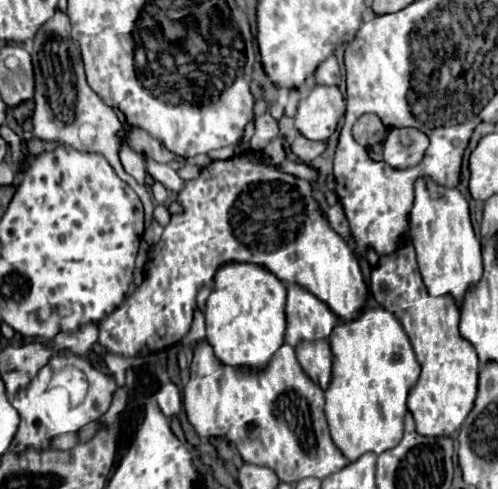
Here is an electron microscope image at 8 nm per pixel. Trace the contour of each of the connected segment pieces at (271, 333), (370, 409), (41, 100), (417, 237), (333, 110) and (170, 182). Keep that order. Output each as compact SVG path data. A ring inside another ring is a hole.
M228 264L218 270L214 292L206 300L206 342L212 346L216 358L228 366L244 366L252 370L264 370L274 352L284 344L284 304L286 286L274 274L256 264Z
M366 308L354 322L340 322L330 334L330 348L334 354L332 382L326 390L326 420L330 436L348 462L356 462L362 454L382 454L394 448L404 432L406 398L420 378L420 364L416 362L410 340L396 320L396 316L384 308Z
M56 12L36 34L34 50L32 50L32 66L36 78L34 92L34 114L32 114L32 134L38 140L46 142L62 142L76 150L98 152L102 154L114 172L124 178L124 168L120 162L122 144L130 144L128 132L118 120L116 112L96 96L96 92L88 86L84 76L84 64L80 46L70 36L68 16Z
M418 178L416 200L410 212L410 232L428 294L450 294L458 304L462 304L466 292L482 278L480 240L474 234L466 198L460 194L460 190L438 186L430 178Z
M316 84L306 98L300 100L294 116L296 130L316 142L326 142L338 128L344 114L344 96L338 86Z
M144 156L144 160L146 160L146 170L148 170L148 174L150 174L156 182L160 182L168 192L178 194L178 192L184 188L184 180L180 178L180 174L178 174L172 166L168 166L168 164L158 164L156 160L152 160L152 158L148 158L148 156Z

